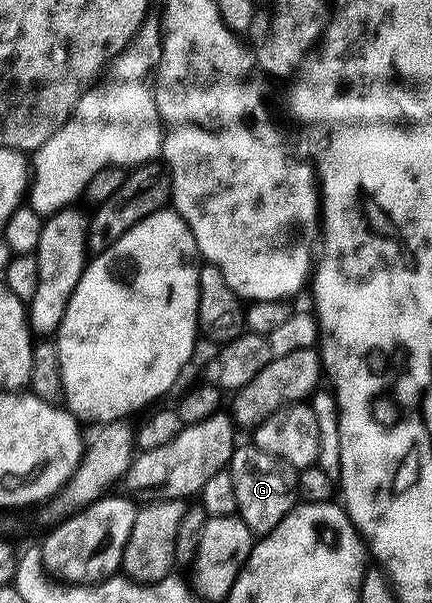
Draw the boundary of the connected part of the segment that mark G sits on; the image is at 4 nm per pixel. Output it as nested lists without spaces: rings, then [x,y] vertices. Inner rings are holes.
[[[252,444],[238,445],[234,449],[228,464],[231,480],[235,480],[235,500],[237,514],[247,524],[254,536],[271,532],[287,512],[298,505],[297,474],[286,462],[280,462],[275,456],[257,449]]]

